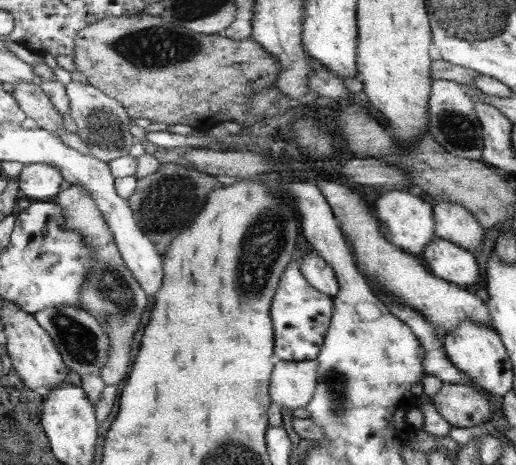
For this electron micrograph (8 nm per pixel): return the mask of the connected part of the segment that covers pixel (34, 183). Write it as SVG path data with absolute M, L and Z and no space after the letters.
M48 164L24 165L18 176L21 196L32 201L55 201L63 180L62 171Z

